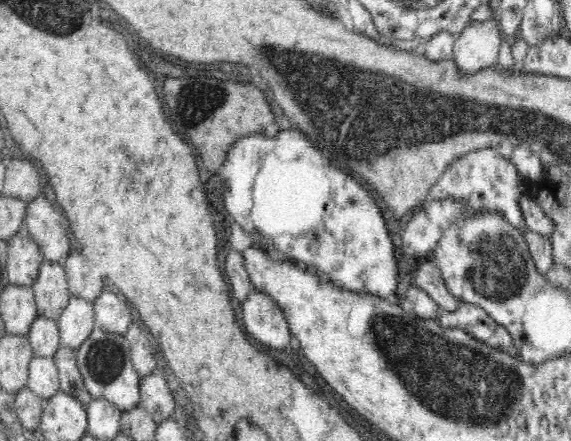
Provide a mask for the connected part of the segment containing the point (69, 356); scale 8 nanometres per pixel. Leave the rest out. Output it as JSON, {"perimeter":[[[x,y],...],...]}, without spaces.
{"perimeter":[[[60,346],[55,353],[54,363],[58,368],[60,389],[75,397],[78,391],[85,388],[84,380],[76,361],[76,350]]]}

